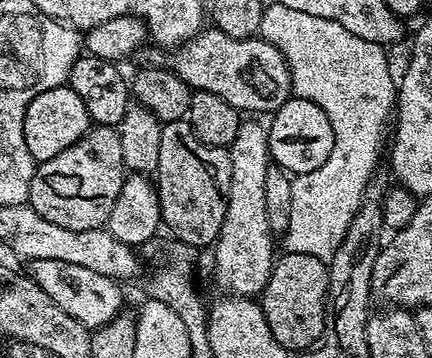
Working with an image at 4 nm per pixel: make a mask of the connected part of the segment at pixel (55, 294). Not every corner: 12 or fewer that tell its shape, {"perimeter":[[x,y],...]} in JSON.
{"perimeter":[[38,258],[33,282],[89,330],[121,315],[124,292],[98,270]]}

